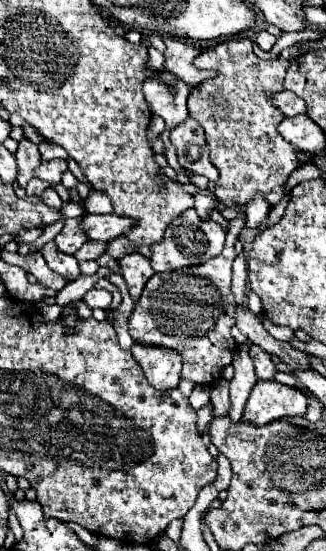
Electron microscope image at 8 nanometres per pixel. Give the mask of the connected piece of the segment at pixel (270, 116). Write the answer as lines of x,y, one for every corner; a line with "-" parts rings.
248,37
202,49
194,65
198,69
214,69
216,75
188,87
188,111
206,131
210,161
220,171
214,195
224,207
246,207
256,195
262,195
270,207
278,205
286,195
290,173
300,165
298,151
276,129
284,113
270,99
284,91
282,81
290,61
282,55
272,61
262,61
252,49
254,41

